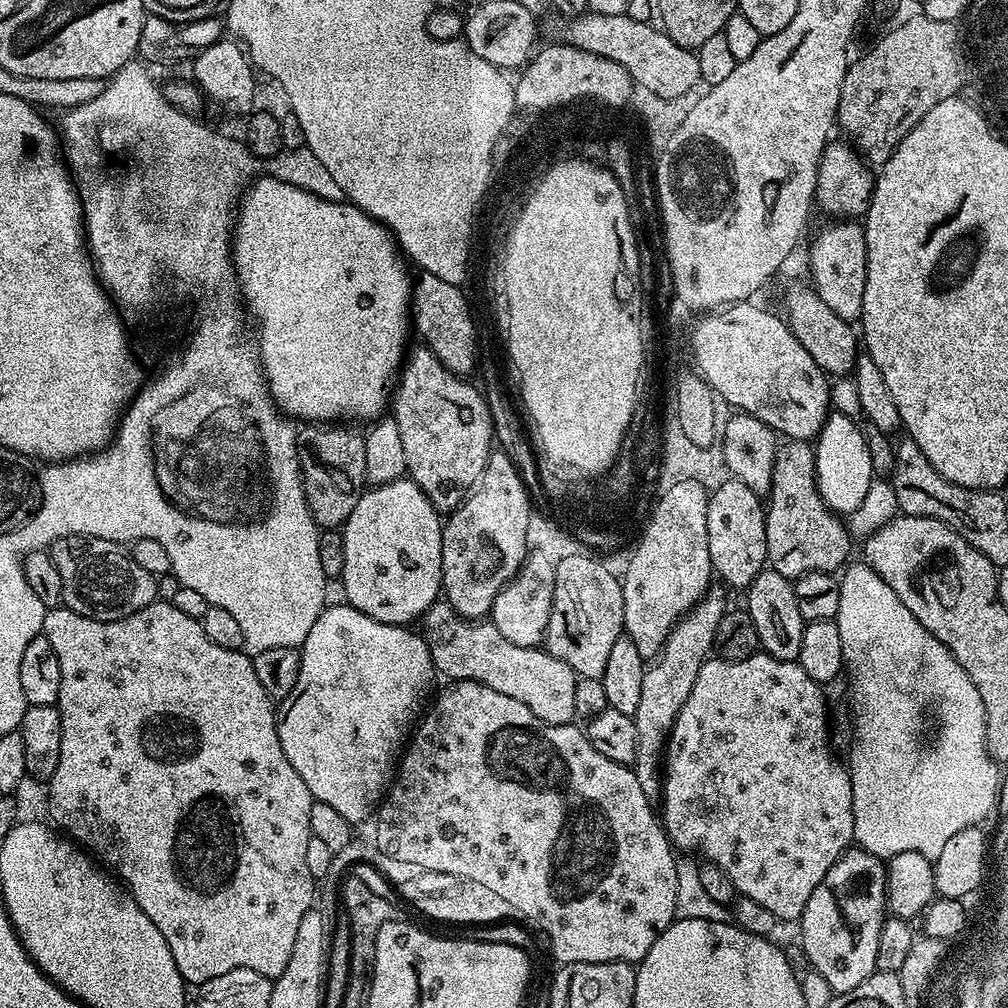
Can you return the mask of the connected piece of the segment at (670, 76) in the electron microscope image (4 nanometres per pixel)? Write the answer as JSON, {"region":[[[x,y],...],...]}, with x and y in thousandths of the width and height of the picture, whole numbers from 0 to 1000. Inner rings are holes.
{"region":[[[586,10],[563,21],[559,39],[587,54],[613,62],[627,74],[631,83],[641,85],[654,97],[670,97],[685,88],[694,77],[693,58],[689,51],[678,49],[647,22],[629,22],[622,14],[593,14]]]}

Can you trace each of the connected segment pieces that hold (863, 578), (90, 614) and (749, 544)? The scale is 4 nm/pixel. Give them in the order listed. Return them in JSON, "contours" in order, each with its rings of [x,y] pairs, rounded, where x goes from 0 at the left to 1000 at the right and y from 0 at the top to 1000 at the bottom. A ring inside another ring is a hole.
{"contours":[[[[842,559],[836,564],[833,576],[833,592],[831,593],[831,609],[829,610],[829,620],[831,621],[831,630],[835,633],[835,649],[839,660],[839,667],[845,670],[845,700],[846,708],[849,709],[849,739],[845,742],[845,752],[841,755],[840,763],[845,773],[845,799],[847,800],[847,827],[846,834],[858,845],[867,847],[874,851],[884,851],[895,847],[896,845],[906,845],[916,849],[927,851],[935,847],[935,839],[950,827],[950,823],[958,823],[971,818],[972,813],[976,813],[984,805],[988,806],[990,802],[990,791],[992,788],[992,767],[993,759],[984,753],[978,740],[978,712],[976,711],[976,701],[974,700],[974,688],[970,688],[970,681],[962,677],[962,669],[954,665],[954,661],[946,653],[946,649],[931,633],[927,633],[895,601],[891,589],[883,585],[883,581],[870,569],[867,564],[861,563],[860,559],[853,560]],[[925,698],[929,705],[929,714],[933,719],[929,722],[929,739],[926,742],[913,743],[913,725],[917,722],[917,705]]],[[[66,532],[50,541],[52,557],[58,562],[63,586],[63,602],[85,613],[116,615],[125,613],[145,601],[155,598],[156,572],[141,565],[130,547],[122,540],[96,532]]],[[[723,475],[716,479],[711,485],[705,485],[700,502],[700,534],[704,542],[704,558],[706,566],[711,572],[714,571],[726,583],[740,585],[752,573],[752,569],[757,567],[761,559],[760,550],[760,507],[759,497],[740,478]]]]}

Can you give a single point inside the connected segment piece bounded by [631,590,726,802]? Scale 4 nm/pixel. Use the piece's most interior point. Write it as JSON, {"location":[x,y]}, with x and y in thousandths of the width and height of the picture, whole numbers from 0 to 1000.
{"location":[661,677]}

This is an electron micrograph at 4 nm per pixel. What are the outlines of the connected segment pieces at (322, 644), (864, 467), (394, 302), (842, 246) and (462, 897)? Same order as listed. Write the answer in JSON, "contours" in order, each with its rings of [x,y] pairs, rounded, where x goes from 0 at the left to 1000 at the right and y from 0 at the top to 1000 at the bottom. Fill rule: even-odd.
{"contours":[[[[343,597],[336,598],[330,603],[329,600],[322,602],[315,617],[308,621],[308,629],[304,629],[298,643],[296,677],[292,677],[290,688],[277,695],[274,719],[276,736],[280,736],[288,760],[296,764],[311,794],[331,800],[339,812],[357,819],[380,795],[394,765],[399,743],[418,709],[417,697],[426,693],[429,674],[434,674],[435,668],[416,626],[408,627],[408,622],[395,619],[380,619]]],[[[826,408],[808,438],[810,481],[819,503],[830,510],[843,510],[851,506],[855,502],[855,494],[859,494],[859,486],[863,486],[867,475],[865,444],[849,420],[846,414]]],[[[269,173],[260,175],[251,178],[245,184],[237,199],[236,209],[232,215],[229,243],[237,293],[248,313],[250,309],[251,315],[258,317],[256,352],[258,364],[262,367],[262,375],[266,379],[266,390],[274,398],[275,405],[286,415],[299,413],[302,419],[372,419],[382,412],[386,404],[387,390],[395,376],[395,370],[403,356],[403,346],[406,344],[405,325],[407,329],[407,303],[411,278],[408,273],[405,275],[406,263],[399,253],[397,243],[381,222],[375,221],[354,202],[315,196],[311,190],[300,188],[288,181],[280,181]]],[[[825,220],[806,238],[802,246],[802,266],[806,269],[804,281],[812,296],[842,319],[852,318],[855,312],[855,292],[859,290],[859,236],[853,220]]],[[[373,849],[373,856],[369,861],[374,866],[378,865],[419,908],[426,909],[429,913],[441,913],[444,917],[456,917],[455,919],[483,919],[507,914],[513,908],[510,901],[504,901],[506,895],[502,895],[502,891],[457,869],[423,863],[423,859],[415,859],[412,855],[398,855],[395,851],[386,849],[381,853]]]]}

